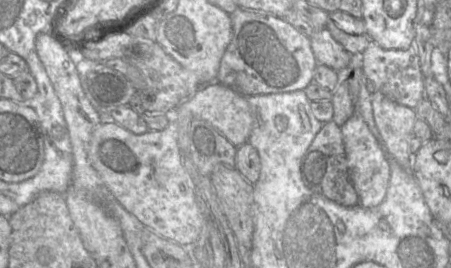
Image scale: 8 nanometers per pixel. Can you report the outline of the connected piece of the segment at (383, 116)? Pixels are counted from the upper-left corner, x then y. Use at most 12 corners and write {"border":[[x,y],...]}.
{"border":[[380,92],[373,118],[384,146],[411,170],[409,135],[414,109]]}

